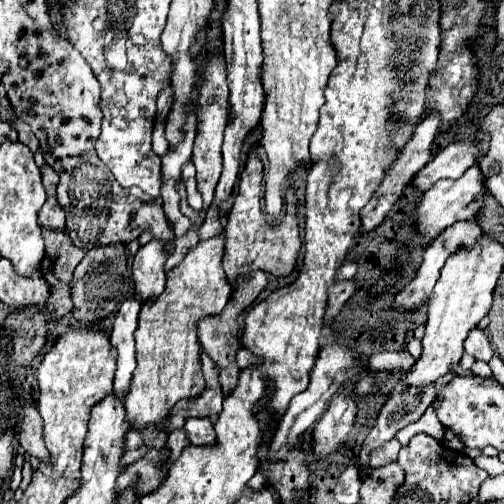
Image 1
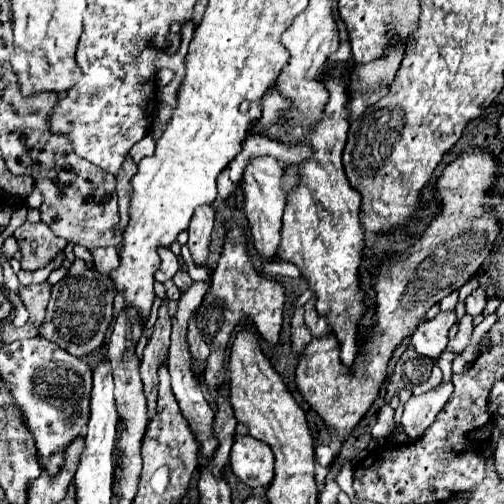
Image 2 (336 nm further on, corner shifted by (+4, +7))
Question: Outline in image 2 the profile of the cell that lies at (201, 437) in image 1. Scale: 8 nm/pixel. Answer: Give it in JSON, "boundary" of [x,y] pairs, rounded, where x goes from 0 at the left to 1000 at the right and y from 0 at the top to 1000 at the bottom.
{"boundary":[[[470,865],[458,893],[458,929],[498,968],[530,968],[542,952],[542,897],[502,865]]]}

